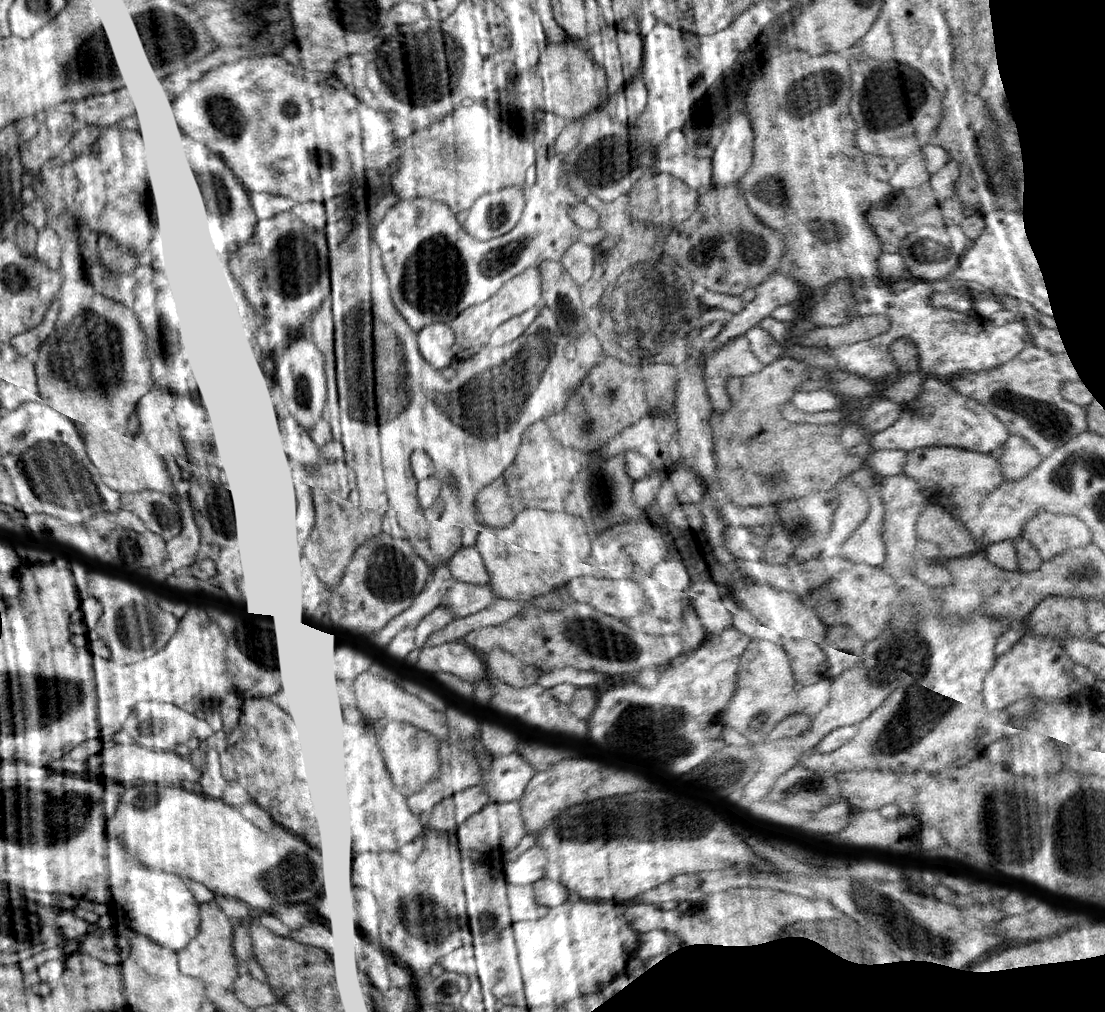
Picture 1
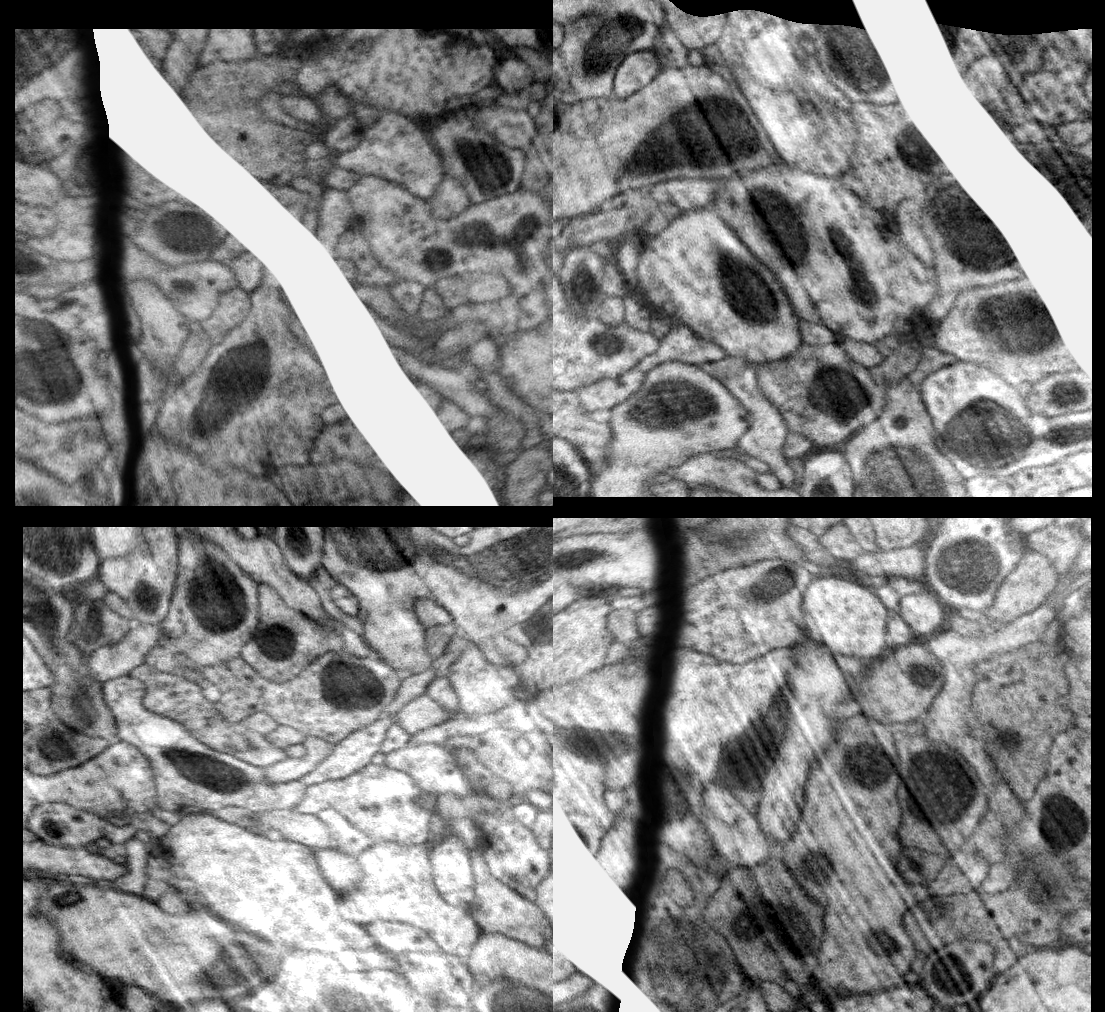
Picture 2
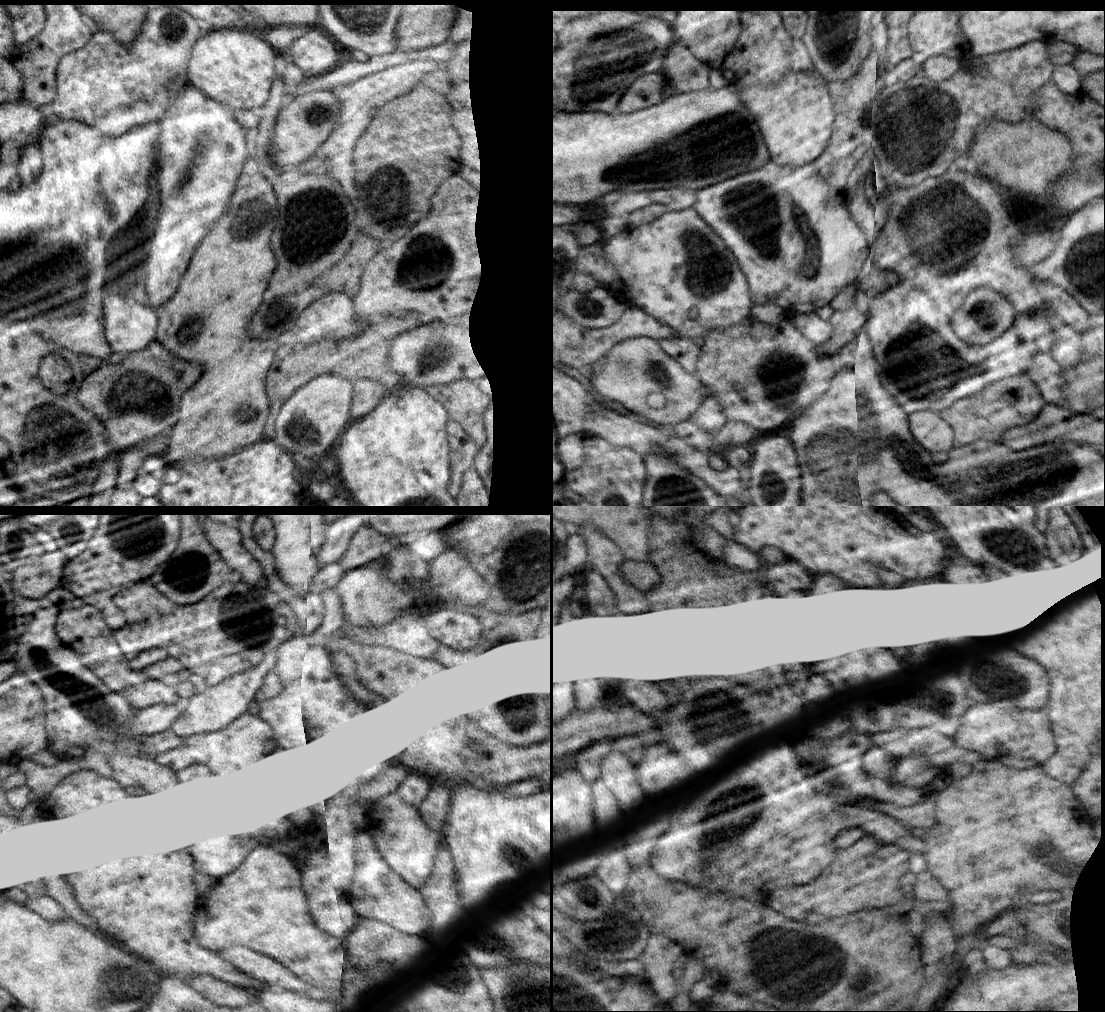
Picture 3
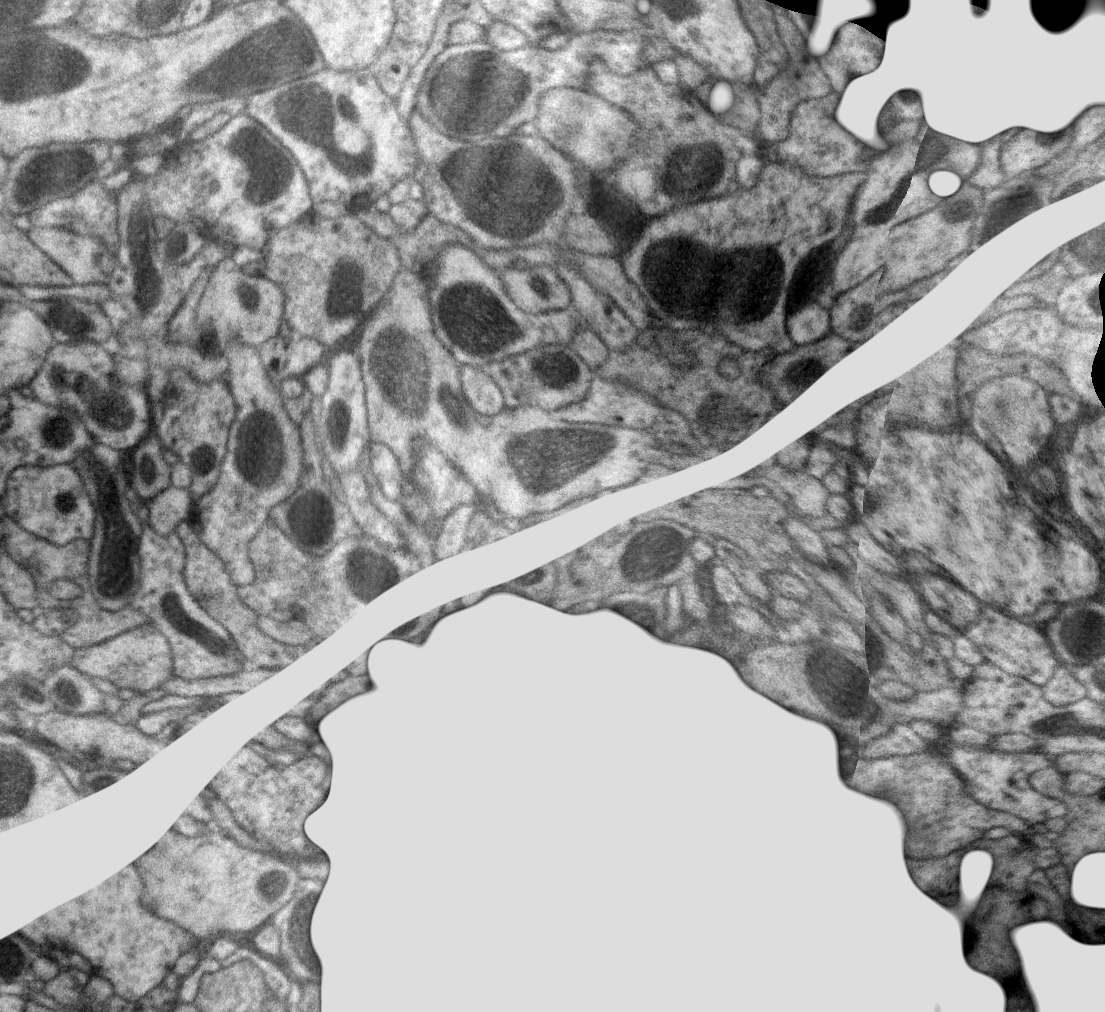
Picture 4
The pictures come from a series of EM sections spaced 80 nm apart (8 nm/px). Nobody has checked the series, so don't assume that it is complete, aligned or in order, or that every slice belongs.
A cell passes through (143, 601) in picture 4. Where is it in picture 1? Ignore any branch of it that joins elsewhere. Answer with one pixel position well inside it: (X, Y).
(259, 657)

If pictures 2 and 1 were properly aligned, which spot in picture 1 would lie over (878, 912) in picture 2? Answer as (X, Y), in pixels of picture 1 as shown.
(830, 212)

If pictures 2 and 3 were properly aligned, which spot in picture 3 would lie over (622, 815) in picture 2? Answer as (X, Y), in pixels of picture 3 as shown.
(1046, 285)

